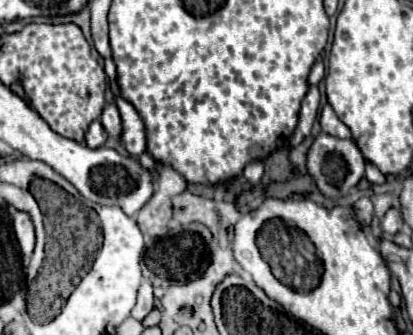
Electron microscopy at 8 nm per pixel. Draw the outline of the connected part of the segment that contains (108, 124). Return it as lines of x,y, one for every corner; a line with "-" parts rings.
107,104
99,120
101,120
103,128
109,132
109,136
113,136
115,140
121,140
121,132
123,132
123,126
121,124
123,122
121,122
121,116
119,116
115,104

